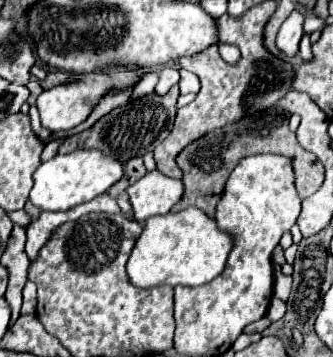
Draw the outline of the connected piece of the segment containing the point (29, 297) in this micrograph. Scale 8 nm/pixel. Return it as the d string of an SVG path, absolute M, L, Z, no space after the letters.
M26 283L24 287L24 303L22 303L22 313L34 313L36 311L36 285L34 283Z

